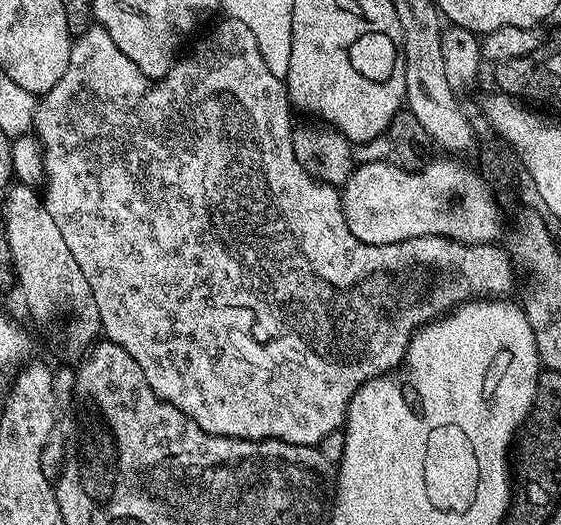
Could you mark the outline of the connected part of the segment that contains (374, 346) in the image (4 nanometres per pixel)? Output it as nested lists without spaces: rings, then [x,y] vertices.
[[[224,17],[222,21],[217,23],[192,48],[191,54],[185,55],[186,53],[184,53],[172,65],[171,71],[164,78],[158,80],[145,77],[137,68],[137,64],[133,64],[133,60],[129,60],[129,56],[125,56],[125,52],[121,52],[121,48],[117,48],[117,44],[113,44],[113,38],[109,36],[109,32],[105,32],[103,26],[92,24],[86,32],[78,35],[71,44],[69,68],[65,68],[65,76],[61,76],[61,80],[57,80],[54,88],[38,99],[35,107],[33,134],[34,137],[38,138],[39,145],[43,147],[43,176],[45,187],[47,186],[47,191],[44,189],[41,197],[49,216],[53,216],[57,228],[61,228],[61,236],[65,236],[65,244],[69,247],[69,252],[73,252],[73,260],[77,260],[81,272],[85,272],[85,280],[89,280],[93,300],[97,300],[99,325],[106,341],[125,348],[125,352],[129,352],[129,356],[133,356],[133,360],[137,360],[141,372],[145,372],[145,380],[149,380],[149,388],[153,388],[157,397],[173,404],[173,408],[185,412],[201,429],[210,434],[225,436],[226,438],[276,438],[282,442],[297,444],[298,446],[319,446],[334,430],[335,433],[342,431],[347,421],[349,400],[355,395],[357,388],[361,388],[369,380],[380,378],[382,374],[390,374],[392,370],[403,363],[403,357],[409,348],[411,338],[422,326],[426,326],[428,322],[434,322],[436,318],[450,314],[456,306],[462,306],[464,302],[470,302],[480,296],[510,295],[507,293],[510,292],[511,285],[515,282],[516,271],[513,269],[508,251],[506,249],[498,250],[500,247],[495,244],[466,246],[464,242],[454,242],[452,238],[442,238],[436,234],[401,240],[397,244],[365,244],[361,240],[357,240],[357,236],[353,236],[353,232],[349,232],[349,224],[345,224],[345,212],[343,211],[343,199],[340,191],[329,184],[318,182],[316,178],[309,176],[309,172],[305,172],[305,168],[301,168],[301,164],[297,164],[297,156],[293,152],[293,140],[291,139],[293,107],[287,96],[286,85],[280,78],[273,76],[273,72],[269,72],[269,67],[265,65],[265,59],[261,56],[261,48],[257,48],[257,40],[253,40],[253,32],[249,32],[249,28],[245,28],[245,24],[241,24],[241,20],[236,18]]]

